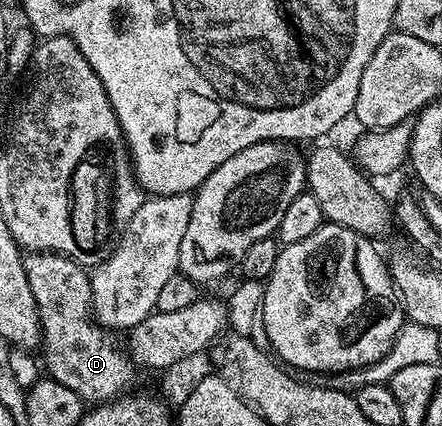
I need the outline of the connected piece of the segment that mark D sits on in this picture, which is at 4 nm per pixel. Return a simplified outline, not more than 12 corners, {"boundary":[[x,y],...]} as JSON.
{"boundary":[[33,251],[24,271],[40,361],[86,403],[131,388],[136,366],[92,316],[90,273]]}

